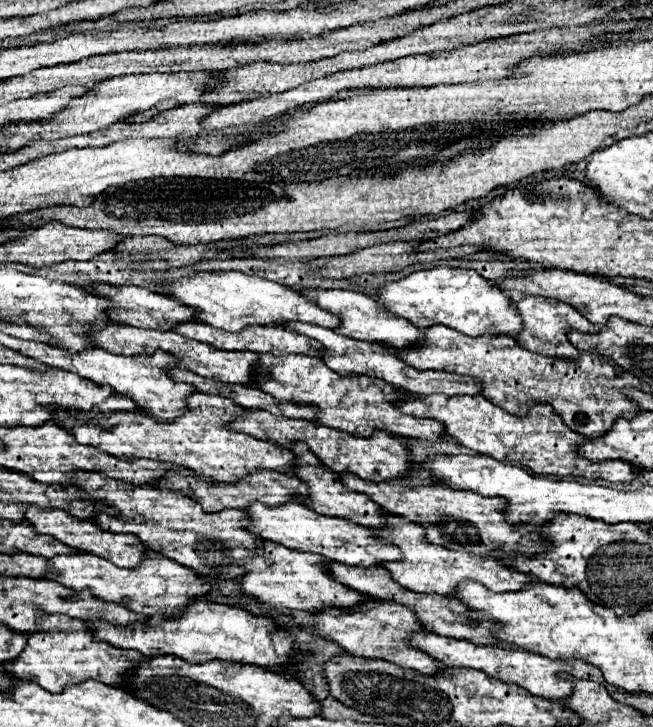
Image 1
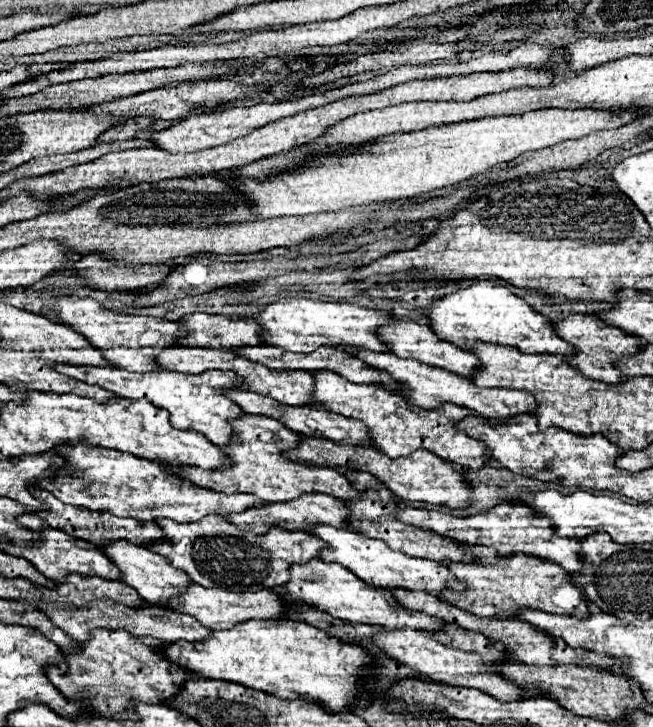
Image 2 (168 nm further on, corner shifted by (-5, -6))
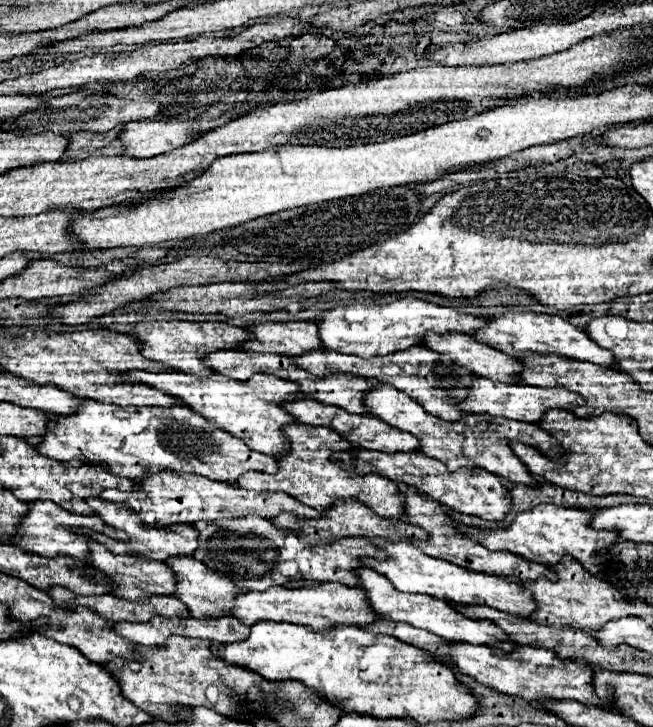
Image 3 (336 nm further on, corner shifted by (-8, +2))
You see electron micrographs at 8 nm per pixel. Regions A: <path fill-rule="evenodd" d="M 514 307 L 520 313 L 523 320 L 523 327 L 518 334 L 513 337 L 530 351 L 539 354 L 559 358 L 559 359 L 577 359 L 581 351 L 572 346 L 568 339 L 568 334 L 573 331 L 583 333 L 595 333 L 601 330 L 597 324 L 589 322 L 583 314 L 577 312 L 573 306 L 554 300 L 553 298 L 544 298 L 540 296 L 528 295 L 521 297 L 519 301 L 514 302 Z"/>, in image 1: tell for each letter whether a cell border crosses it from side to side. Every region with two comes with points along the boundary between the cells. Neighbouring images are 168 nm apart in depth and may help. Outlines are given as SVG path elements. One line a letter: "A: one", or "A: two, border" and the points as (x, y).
A: one

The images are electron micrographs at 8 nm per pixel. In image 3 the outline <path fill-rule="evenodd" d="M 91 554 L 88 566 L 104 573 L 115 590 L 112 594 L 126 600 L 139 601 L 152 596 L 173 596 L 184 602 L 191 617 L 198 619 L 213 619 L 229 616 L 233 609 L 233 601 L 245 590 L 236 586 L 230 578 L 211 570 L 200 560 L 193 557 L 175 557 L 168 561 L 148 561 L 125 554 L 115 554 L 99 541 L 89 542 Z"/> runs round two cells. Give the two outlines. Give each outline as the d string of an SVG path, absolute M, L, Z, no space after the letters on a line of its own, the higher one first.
M99 541L89 542L91 554L88 566L104 573L113 585L115 590L112 594L122 597L126 600L139 601L152 596L173 596L177 592L176 574L170 566L164 562L148 561L138 557L125 554L115 554L108 547L103 546Z
M169 558L165 564L170 566L176 574L177 592L175 596L184 602L188 611L190 611L191 617L213 619L229 616L233 609L233 601L245 591L236 586L236 583L232 582L230 578L226 578L215 570L211 570L211 568L208 568L208 566L204 565L200 560L196 560L196 558Z

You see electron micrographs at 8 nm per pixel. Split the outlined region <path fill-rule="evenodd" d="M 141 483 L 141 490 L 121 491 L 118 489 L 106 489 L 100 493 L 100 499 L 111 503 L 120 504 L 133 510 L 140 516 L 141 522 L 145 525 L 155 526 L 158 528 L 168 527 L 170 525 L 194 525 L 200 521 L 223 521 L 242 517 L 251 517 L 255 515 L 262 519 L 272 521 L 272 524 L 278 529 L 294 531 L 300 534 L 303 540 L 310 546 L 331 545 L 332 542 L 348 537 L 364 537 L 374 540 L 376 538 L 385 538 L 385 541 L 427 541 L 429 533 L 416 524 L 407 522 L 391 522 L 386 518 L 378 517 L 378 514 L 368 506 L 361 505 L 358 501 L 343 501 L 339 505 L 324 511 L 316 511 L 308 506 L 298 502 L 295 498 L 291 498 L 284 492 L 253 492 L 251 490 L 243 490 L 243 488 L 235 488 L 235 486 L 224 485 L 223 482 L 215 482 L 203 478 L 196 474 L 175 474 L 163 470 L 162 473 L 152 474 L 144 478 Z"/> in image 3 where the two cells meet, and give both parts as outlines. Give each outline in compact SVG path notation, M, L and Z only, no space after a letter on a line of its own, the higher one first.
M163 470L162 473L152 474L144 478L141 490L121 491L106 489L100 493L100 499L120 504L133 510L140 516L145 525L158 528L170 525L194 525L200 521L223 521L255 515L270 521L279 517L280 513L290 513L300 521L305 519L322 518L321 511L309 508L291 498L284 492L253 492L224 485L196 474L175 474Z
M343 501L339 505L334 505L333 508L321 511L322 518L320 519L305 519L300 521L299 518L290 513L280 513L279 517L272 521L272 524L278 529L294 531L300 534L303 540L310 546L325 546L331 545L332 542L348 537L364 537L374 540L376 538L385 538L385 541L427 541L429 533L416 524L407 522L391 522L386 518L378 517L378 514L368 506L361 505L358 501Z

